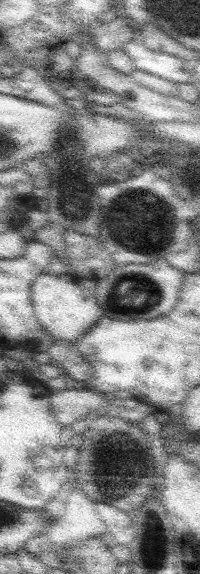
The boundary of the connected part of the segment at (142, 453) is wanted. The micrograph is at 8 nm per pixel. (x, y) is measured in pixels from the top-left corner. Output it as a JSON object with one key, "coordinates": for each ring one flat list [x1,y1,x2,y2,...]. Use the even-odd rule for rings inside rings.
{"coordinates":[[101,415,84,432,75,468,75,481,95,502,107,502,125,512,137,510,157,480,151,444,142,426,117,416]]}

